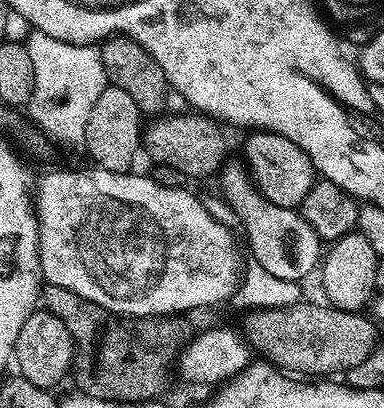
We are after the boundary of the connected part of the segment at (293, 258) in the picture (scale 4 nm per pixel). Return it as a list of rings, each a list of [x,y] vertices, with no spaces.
[[[226,161],[219,171],[221,178],[221,194],[227,205],[233,209],[235,217],[241,221],[245,229],[245,238],[249,241],[252,261],[259,263],[271,276],[279,276],[279,280],[300,283],[309,273],[318,269],[323,258],[323,243],[321,238],[301,218],[297,210],[279,208],[279,204],[271,204],[257,191],[257,185],[240,161]]]

